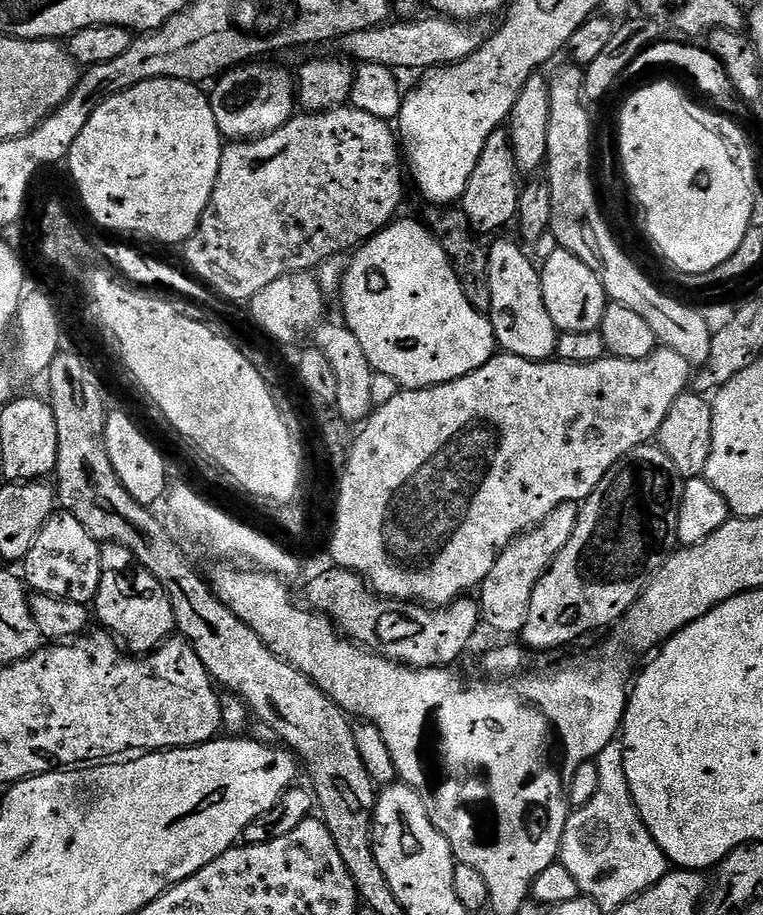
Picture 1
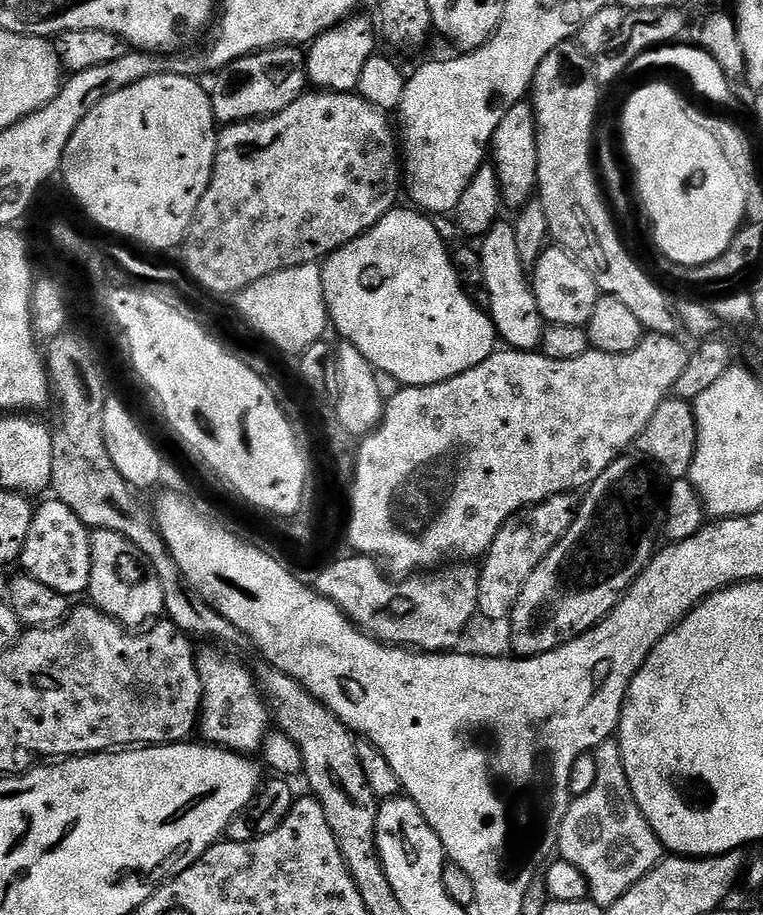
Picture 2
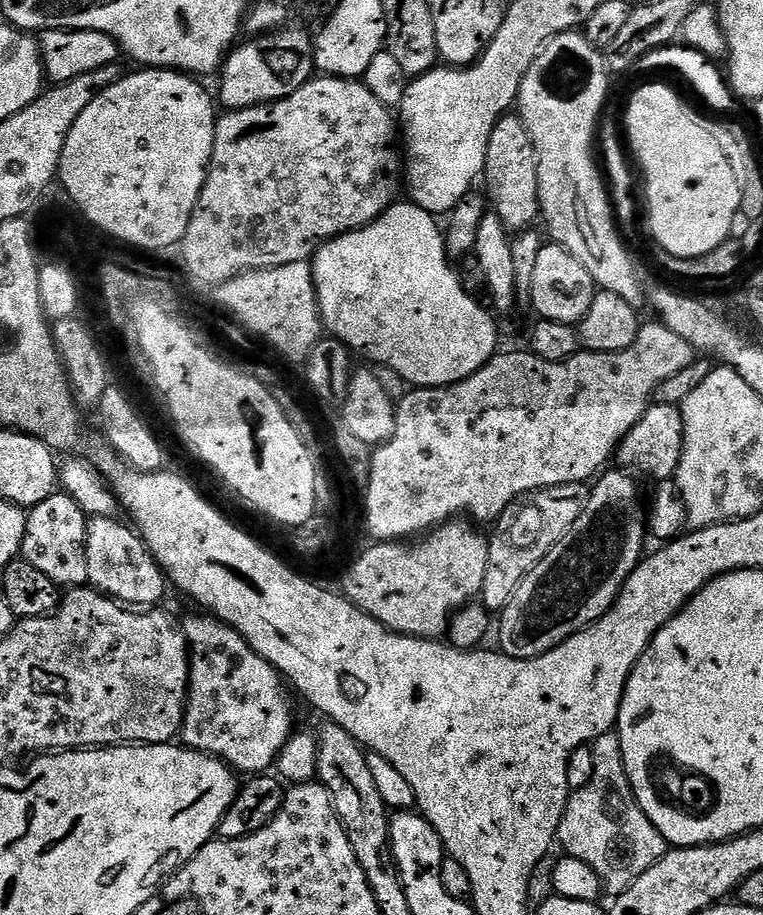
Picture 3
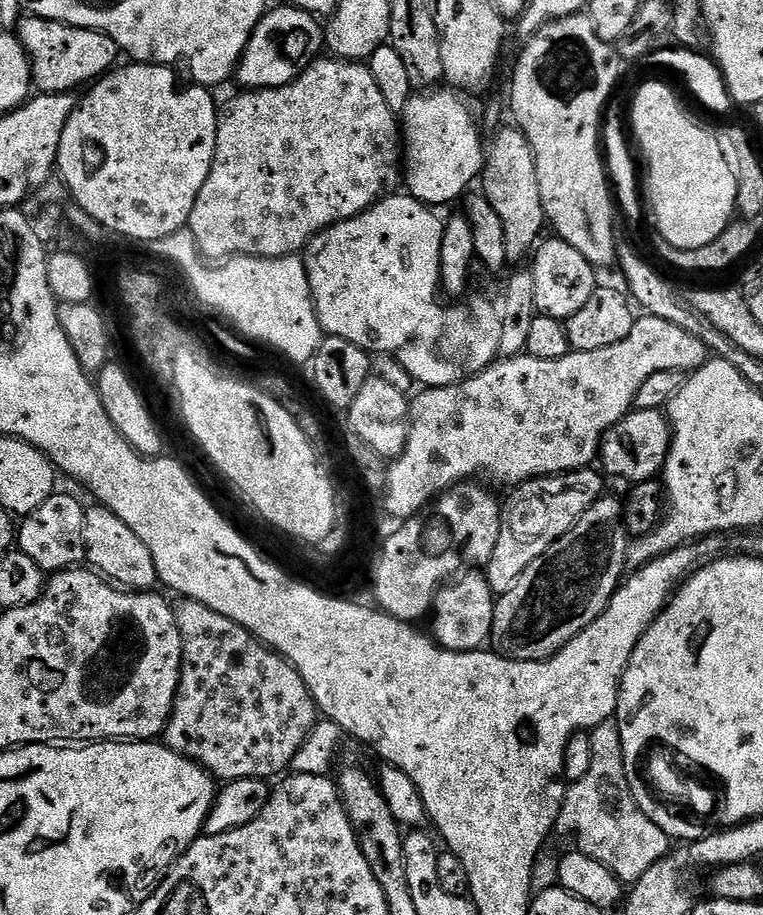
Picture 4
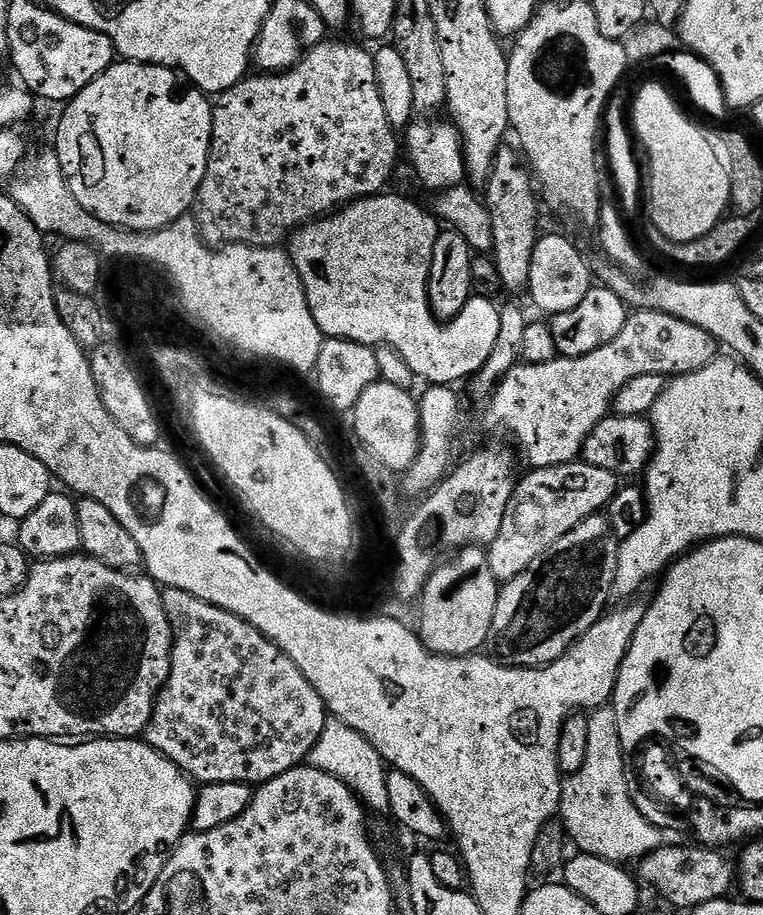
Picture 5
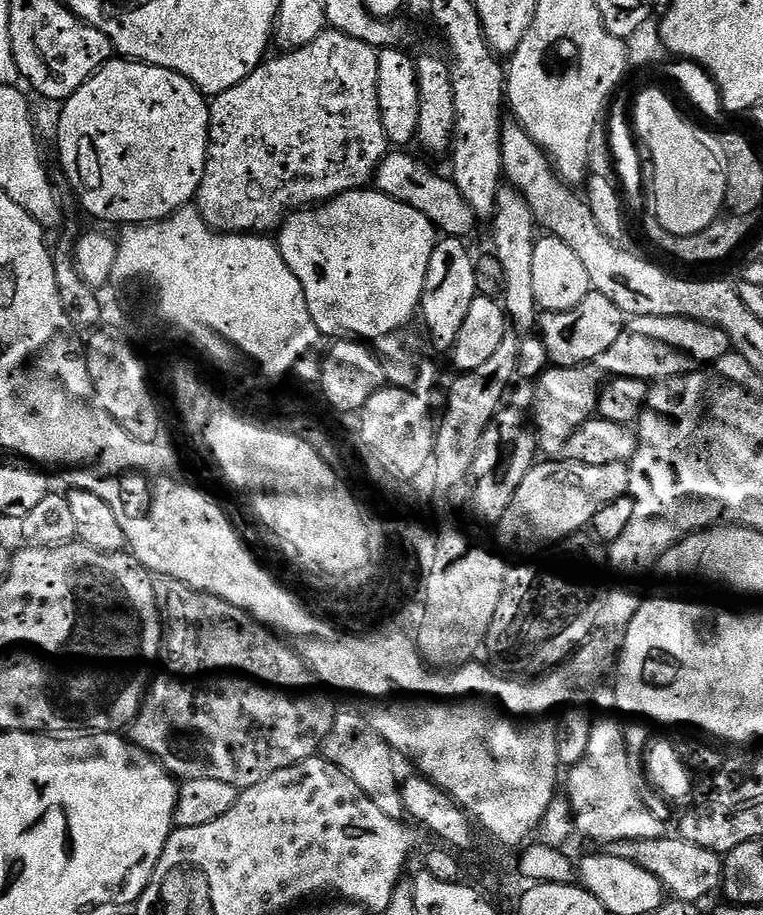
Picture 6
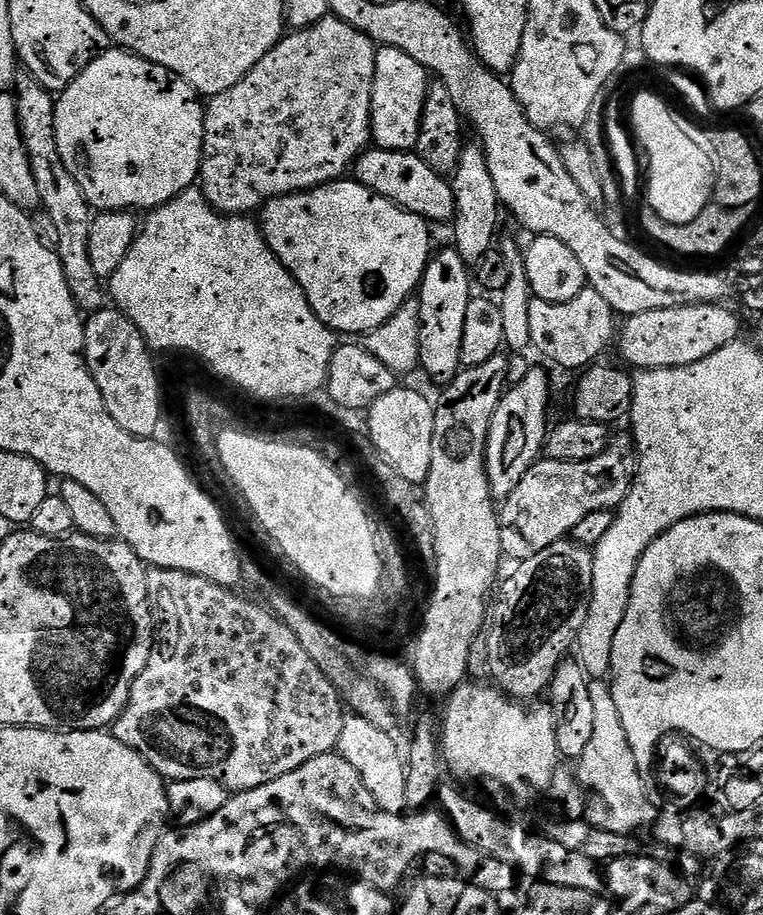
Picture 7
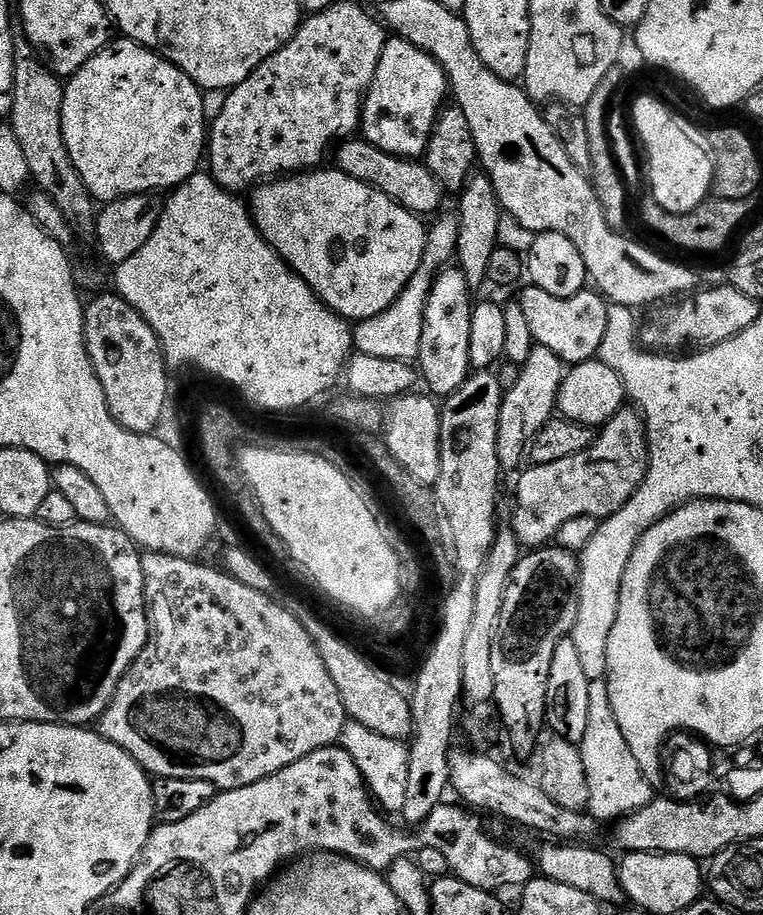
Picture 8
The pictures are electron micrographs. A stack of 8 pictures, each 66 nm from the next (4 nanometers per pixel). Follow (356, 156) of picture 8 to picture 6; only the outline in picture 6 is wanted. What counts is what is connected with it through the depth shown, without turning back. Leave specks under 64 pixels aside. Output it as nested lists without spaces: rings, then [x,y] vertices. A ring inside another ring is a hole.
[[[392,150],[378,166],[374,181],[375,191],[386,194],[398,202],[406,202],[406,206],[414,206],[418,214],[426,214],[444,236],[468,238],[478,227],[478,221],[470,202],[462,196],[462,190],[447,175],[439,176],[428,164],[423,164],[408,150]]]

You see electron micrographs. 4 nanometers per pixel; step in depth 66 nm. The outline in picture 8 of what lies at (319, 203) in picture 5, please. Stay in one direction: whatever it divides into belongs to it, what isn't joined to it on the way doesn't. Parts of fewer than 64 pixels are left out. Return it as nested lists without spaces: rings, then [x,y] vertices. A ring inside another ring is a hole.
[[[338,2],[326,10],[311,13],[296,29],[296,32],[290,38],[290,42],[286,42],[273,56],[266,58],[266,62],[259,64],[246,78],[246,82],[242,82],[225,95],[228,97],[225,98],[224,105],[221,106],[220,113],[216,116],[216,121],[213,124],[211,121],[210,135],[206,140],[206,164],[208,160],[209,166],[207,165],[207,167],[210,169],[211,176],[225,191],[233,194],[244,194],[240,192],[246,191],[245,193],[247,193],[249,190],[255,189],[261,182],[268,182],[273,178],[283,178],[289,174],[319,169],[325,163],[324,155],[327,154],[328,147],[330,147],[330,152],[330,149],[337,142],[343,142],[357,135],[360,128],[360,113],[364,110],[364,98],[368,95],[368,88],[372,85],[372,79],[378,70],[378,62],[385,43],[386,29],[383,23],[374,16],[372,20],[371,14],[366,9],[359,8],[356,4]]]

